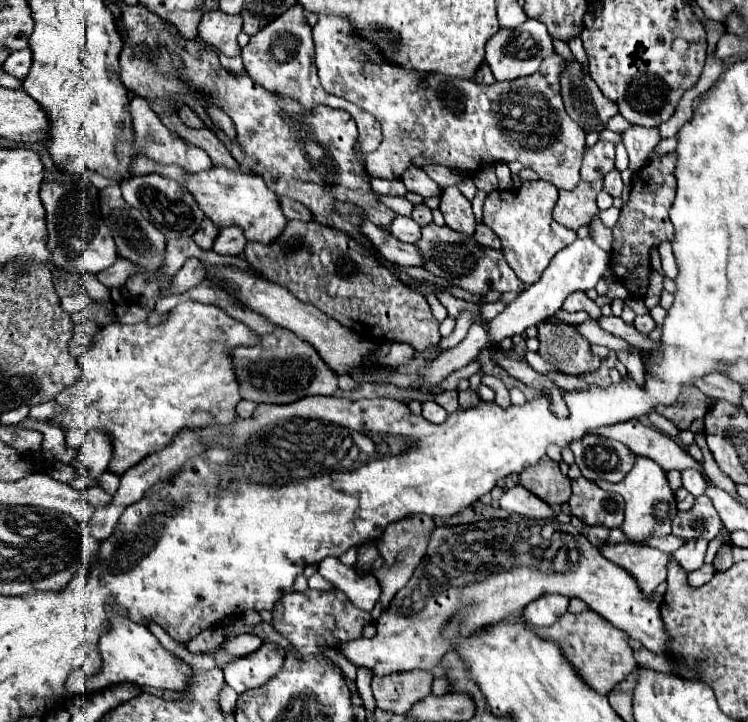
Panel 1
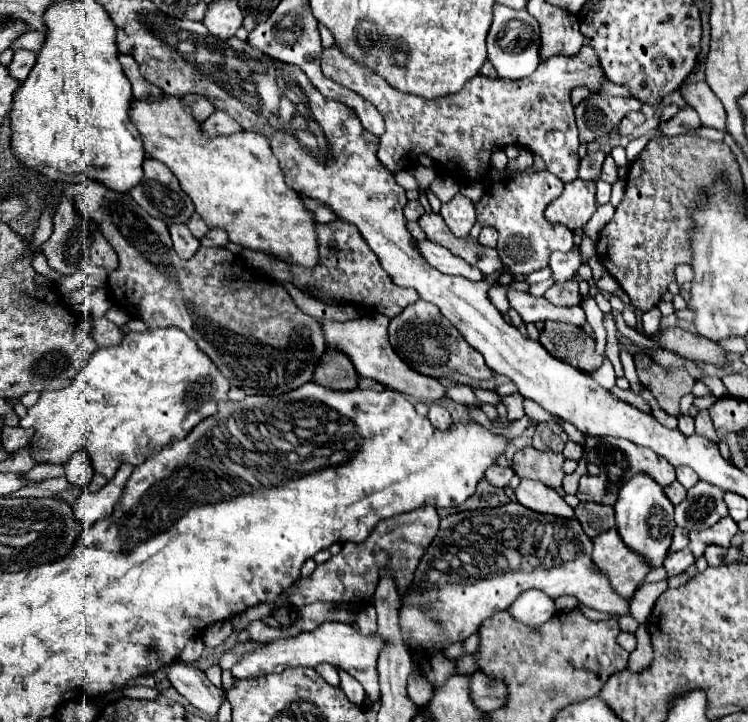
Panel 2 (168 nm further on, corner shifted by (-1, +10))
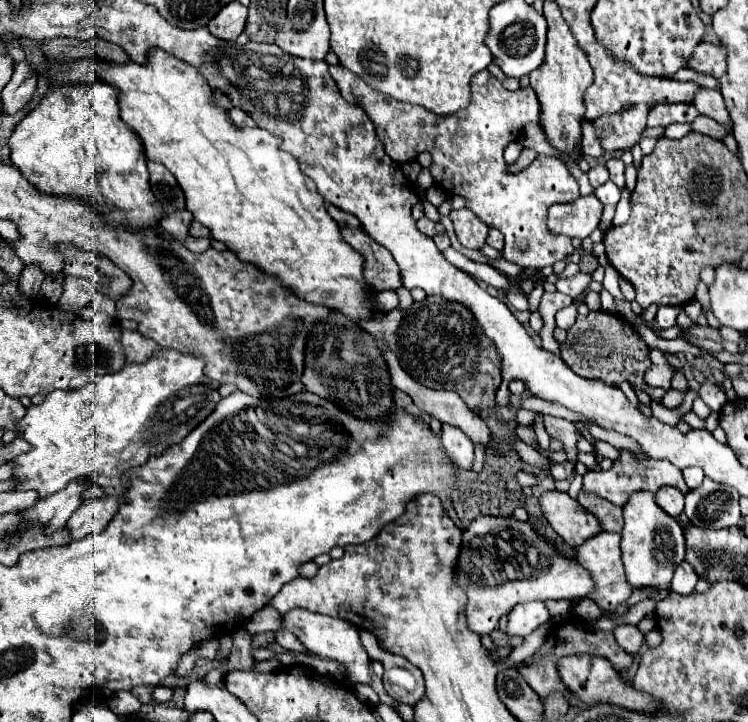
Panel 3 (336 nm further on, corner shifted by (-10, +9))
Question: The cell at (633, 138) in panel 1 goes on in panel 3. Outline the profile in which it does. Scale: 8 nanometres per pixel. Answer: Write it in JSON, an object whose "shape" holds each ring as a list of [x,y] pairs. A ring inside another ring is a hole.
{"shape":[[[698,115],[690,125],[692,125],[692,131],[702,133],[702,135],[710,135],[714,139],[722,139],[728,133],[728,129],[724,125],[720,125],[718,121],[714,121],[710,117],[704,117],[704,115]]]}

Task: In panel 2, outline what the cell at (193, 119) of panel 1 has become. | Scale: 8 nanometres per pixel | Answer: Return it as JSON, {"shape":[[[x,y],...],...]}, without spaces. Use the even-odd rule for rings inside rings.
{"shape":[[[187,94],[187,96],[183,96],[183,100],[189,104],[189,108],[193,110],[193,114],[195,114],[195,118],[197,120],[207,120],[207,116],[211,116],[213,112],[215,112],[215,108],[213,108],[213,104],[207,100],[207,98],[203,98],[203,96],[195,96],[195,94]]]}

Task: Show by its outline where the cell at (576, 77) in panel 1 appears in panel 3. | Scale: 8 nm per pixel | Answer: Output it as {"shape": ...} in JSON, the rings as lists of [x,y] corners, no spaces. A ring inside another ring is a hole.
{"shape":[[[636,103],[628,109],[622,109],[620,113],[602,115],[592,121],[596,129],[596,137],[604,151],[616,151],[616,149],[630,149],[638,143],[640,133],[646,127],[650,105]]]}

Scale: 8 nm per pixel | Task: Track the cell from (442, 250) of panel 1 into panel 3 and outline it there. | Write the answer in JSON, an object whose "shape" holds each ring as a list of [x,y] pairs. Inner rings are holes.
{"shape":[[[422,217],[422,219],[418,221],[418,229],[420,229],[424,235],[428,235],[428,237],[434,237],[434,235],[442,235],[442,233],[446,233],[446,229],[444,229],[442,223],[434,223],[434,221],[430,221],[428,217]]]}

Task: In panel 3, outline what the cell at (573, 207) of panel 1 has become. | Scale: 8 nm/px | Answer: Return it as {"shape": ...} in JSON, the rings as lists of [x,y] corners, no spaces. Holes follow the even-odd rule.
{"shape":[[[580,195],[572,203],[552,205],[548,209],[548,229],[552,233],[568,235],[568,237],[588,237],[600,223],[602,203],[592,195]]]}

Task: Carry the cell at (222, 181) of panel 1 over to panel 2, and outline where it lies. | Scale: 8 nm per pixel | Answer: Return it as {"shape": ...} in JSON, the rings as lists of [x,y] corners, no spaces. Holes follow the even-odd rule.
{"shape":[[[163,96],[163,100],[133,100],[129,116],[143,138],[145,152],[169,166],[169,170],[179,180],[181,190],[193,200],[195,212],[203,216],[209,228],[223,228],[229,236],[229,242],[263,252],[293,266],[315,268],[315,264],[319,264],[315,218],[311,212],[307,212],[307,208],[303,208],[301,196],[285,184],[279,160],[271,152],[269,140],[263,134],[237,132],[235,136],[205,136],[201,122],[191,116],[191,108],[187,108],[187,104],[175,96]]]}

